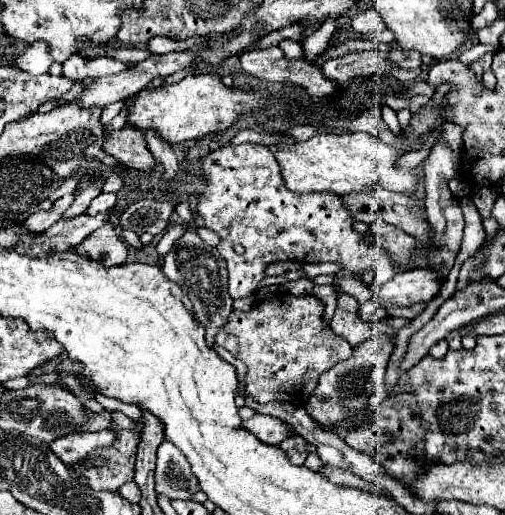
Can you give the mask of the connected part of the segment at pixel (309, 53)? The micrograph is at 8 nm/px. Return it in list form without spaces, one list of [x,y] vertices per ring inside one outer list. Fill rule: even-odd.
[[[327,19],[319,29],[314,31],[303,41],[305,61],[315,64],[315,60],[328,48],[331,35],[337,27],[336,19]]]

